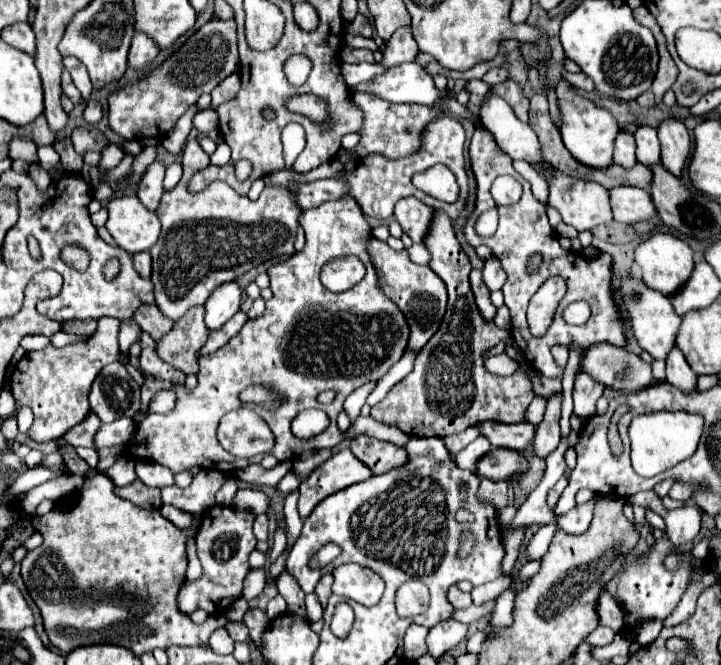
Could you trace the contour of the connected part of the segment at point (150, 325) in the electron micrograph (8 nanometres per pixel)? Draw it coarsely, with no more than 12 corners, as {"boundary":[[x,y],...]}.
{"boundary":[[143,305],[133,319],[155,341],[173,329],[155,305]]}

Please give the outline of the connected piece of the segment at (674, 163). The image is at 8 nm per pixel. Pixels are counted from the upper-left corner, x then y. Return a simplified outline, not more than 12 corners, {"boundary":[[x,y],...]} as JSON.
{"boundary":[[677,119],[659,125],[661,163],[681,175],[691,151],[685,125]]}

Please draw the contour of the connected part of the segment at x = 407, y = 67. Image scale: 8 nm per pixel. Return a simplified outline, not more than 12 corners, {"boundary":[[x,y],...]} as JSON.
{"boundary":[[403,63],[357,85],[391,103],[433,105],[439,91],[417,63]]}

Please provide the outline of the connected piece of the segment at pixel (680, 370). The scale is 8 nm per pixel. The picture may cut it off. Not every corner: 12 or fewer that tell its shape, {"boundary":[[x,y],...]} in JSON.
{"boundary":[[677,347],[667,357],[667,383],[687,395],[697,373]]}

